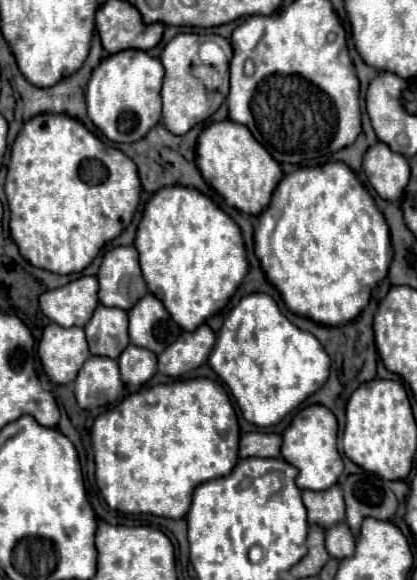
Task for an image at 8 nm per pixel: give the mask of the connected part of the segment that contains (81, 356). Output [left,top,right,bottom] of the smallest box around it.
[39,323,89,385]

